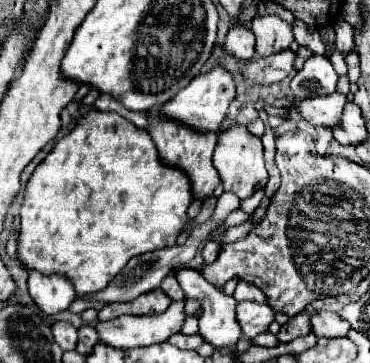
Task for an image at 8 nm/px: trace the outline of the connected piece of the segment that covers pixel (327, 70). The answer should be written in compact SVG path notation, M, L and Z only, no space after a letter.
M311 55L305 65L291 79L291 91L295 97L311 95L331 95L335 91L339 75L335 73L331 61L323 55Z

